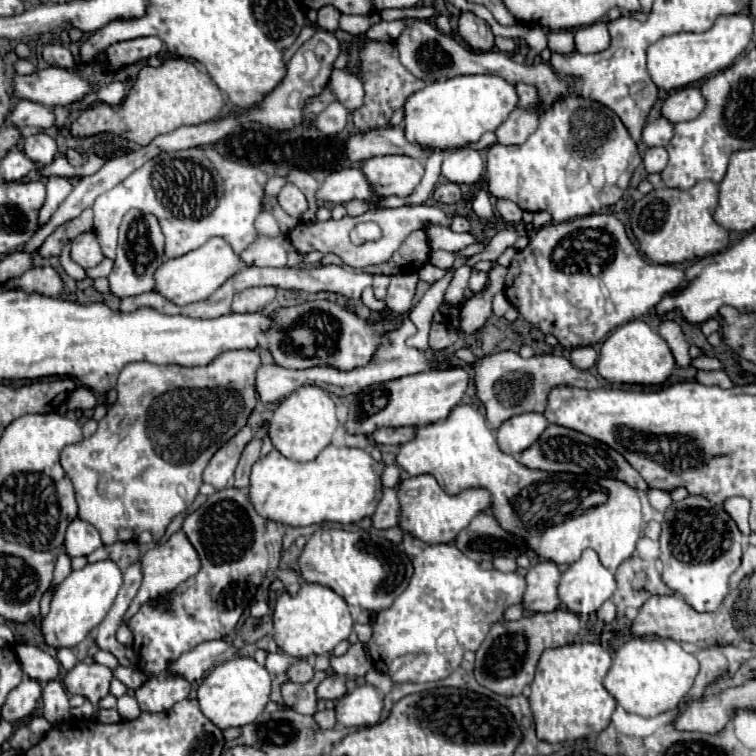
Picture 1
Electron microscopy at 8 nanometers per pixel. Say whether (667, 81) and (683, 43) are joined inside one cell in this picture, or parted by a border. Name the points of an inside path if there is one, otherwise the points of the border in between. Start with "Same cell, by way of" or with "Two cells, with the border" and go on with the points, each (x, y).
Same cell, by way of (668, 65)

